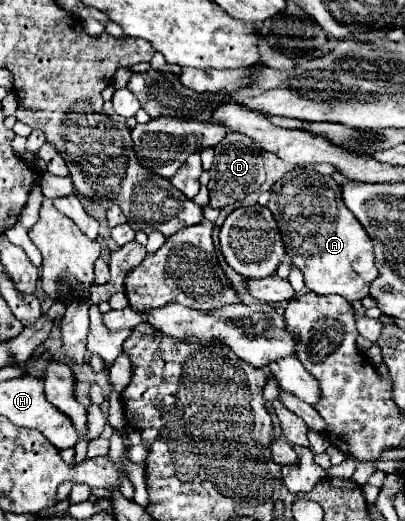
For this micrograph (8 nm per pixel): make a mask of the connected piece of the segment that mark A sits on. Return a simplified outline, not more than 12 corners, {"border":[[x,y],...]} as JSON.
{"border":[[312,167],[270,191],[306,289],[368,297],[368,233]]}

